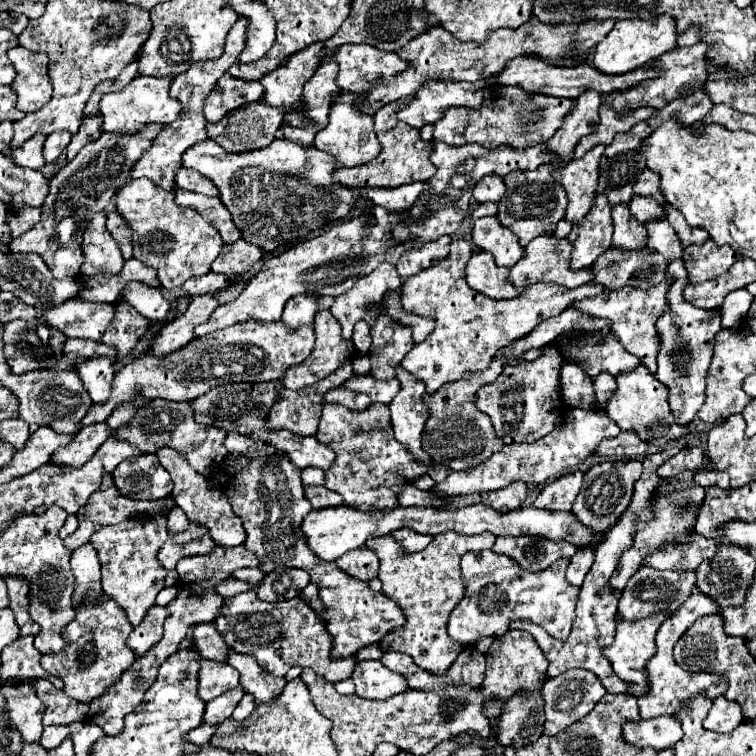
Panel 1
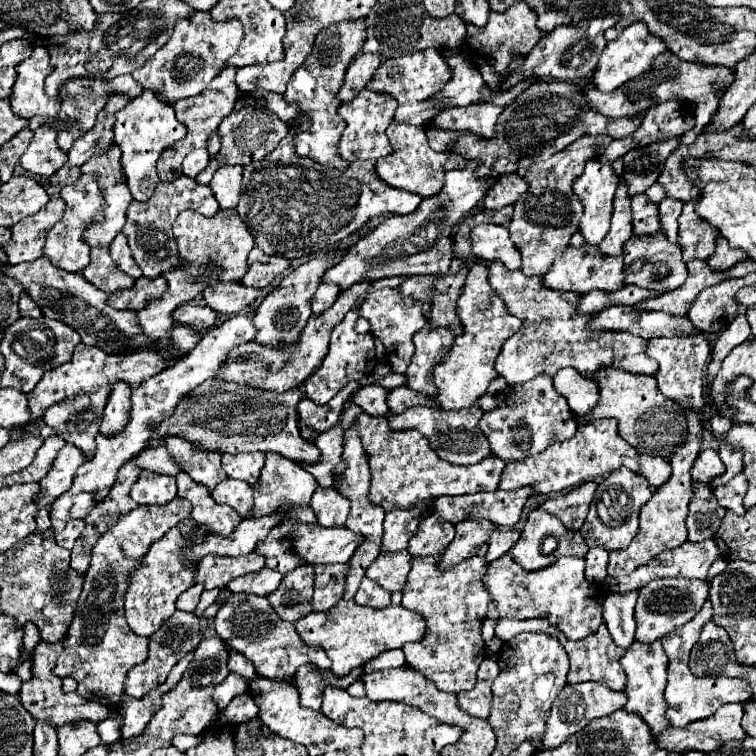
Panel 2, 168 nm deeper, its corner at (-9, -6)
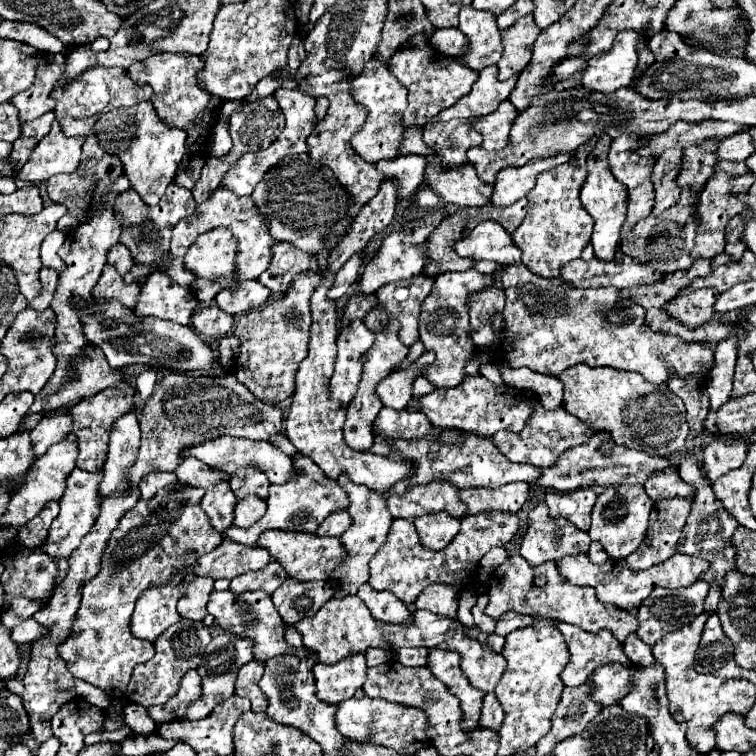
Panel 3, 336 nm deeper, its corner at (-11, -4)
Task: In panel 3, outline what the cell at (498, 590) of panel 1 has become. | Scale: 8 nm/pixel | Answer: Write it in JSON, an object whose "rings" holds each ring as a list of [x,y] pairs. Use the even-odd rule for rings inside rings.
{"rings":[[[520,555],[508,557],[492,573],[490,583],[488,583],[488,597],[490,597],[490,601],[484,609],[484,613],[490,615],[492,619],[502,617],[506,611],[524,613],[524,615],[532,615],[532,617],[548,617],[548,619],[572,623],[590,633],[598,633],[600,629],[610,629],[618,637],[620,643],[624,643],[628,633],[634,633],[638,627],[638,621],[630,611],[622,611],[622,609],[616,609],[614,605],[600,603],[592,587],[572,585],[570,581],[566,581],[560,575],[556,563],[552,563],[552,561],[532,567]]]}

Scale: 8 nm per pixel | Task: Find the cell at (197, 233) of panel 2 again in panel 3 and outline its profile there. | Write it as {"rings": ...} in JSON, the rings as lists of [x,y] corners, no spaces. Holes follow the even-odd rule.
{"rings":[[[218,187],[212,197],[208,197],[204,203],[200,203],[194,211],[194,215],[178,221],[172,229],[172,249],[170,249],[170,265],[164,269],[164,273],[168,277],[172,277],[178,285],[190,289],[192,281],[196,281],[196,273],[192,273],[190,269],[184,267],[184,255],[188,251],[188,247],[192,245],[192,241],[196,241],[196,237],[200,233],[206,233],[208,229],[218,229],[218,227],[226,227],[230,229],[232,237],[236,239],[238,251],[236,251],[236,271],[234,277],[236,279],[258,279],[260,273],[264,273],[264,269],[268,267],[268,257],[270,255],[270,247],[276,245],[276,241],[272,241],[270,233],[268,233],[268,225],[264,225],[264,219],[260,217],[260,213],[256,213],[254,201],[252,197],[236,197],[234,193],[230,193],[228,189]]]}

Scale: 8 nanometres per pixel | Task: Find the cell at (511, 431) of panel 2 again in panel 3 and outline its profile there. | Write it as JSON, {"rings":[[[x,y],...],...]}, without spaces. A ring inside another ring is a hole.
{"rings":[[[536,397],[536,399],[532,399],[532,415],[528,417],[524,429],[520,433],[502,429],[492,435],[492,443],[514,463],[530,463],[536,467],[548,467],[548,465],[556,463],[556,457],[564,449],[584,443],[588,435],[592,435],[592,429],[588,429],[588,425],[584,425],[580,419],[568,415],[562,409],[562,405],[556,409],[544,409],[540,399]]]}

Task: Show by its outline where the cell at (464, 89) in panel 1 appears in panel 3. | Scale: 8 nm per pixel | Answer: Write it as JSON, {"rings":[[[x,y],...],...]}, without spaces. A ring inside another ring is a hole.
{"rings":[[[506,99],[488,117],[474,117],[470,121],[472,127],[482,135],[484,149],[492,151],[492,149],[502,149],[504,145],[508,145],[508,133],[516,113],[518,113],[516,107]]]}

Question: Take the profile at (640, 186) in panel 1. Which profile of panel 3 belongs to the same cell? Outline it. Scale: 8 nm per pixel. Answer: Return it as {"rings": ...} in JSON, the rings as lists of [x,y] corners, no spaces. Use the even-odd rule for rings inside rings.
{"rings":[[[716,161],[716,165],[714,165],[714,173],[718,173],[718,171],[722,171],[722,173],[728,173],[728,175],[732,175],[732,177],[738,177],[738,175],[748,175],[750,173],[750,169],[746,167],[746,163],[744,161]]]}

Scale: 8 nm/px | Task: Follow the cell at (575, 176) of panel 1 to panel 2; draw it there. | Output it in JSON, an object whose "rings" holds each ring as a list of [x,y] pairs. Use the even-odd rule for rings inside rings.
{"rings":[[[596,159],[588,161],[584,173],[574,181],[574,193],[584,205],[580,233],[590,245],[600,245],[610,229],[612,201],[618,185],[620,177],[614,169]]]}

